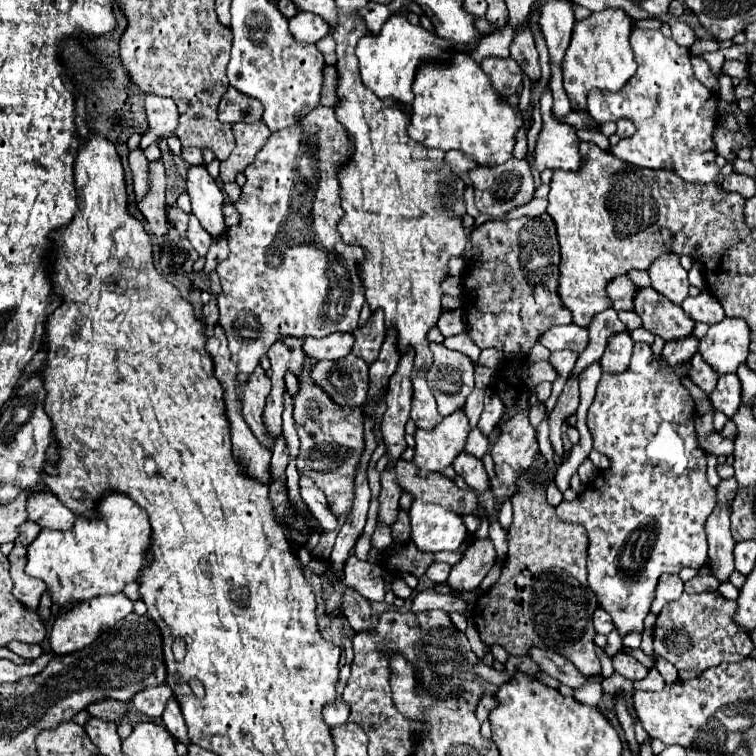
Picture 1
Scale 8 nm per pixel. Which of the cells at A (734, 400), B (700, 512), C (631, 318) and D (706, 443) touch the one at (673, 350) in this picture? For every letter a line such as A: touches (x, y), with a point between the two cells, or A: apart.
A: apart
B: touches (673, 365)
C: apart
D: apart

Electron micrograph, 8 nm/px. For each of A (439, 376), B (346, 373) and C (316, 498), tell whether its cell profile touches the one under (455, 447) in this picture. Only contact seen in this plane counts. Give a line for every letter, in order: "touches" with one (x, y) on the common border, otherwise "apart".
A: touches (452, 412)
B: apart
C: apart

